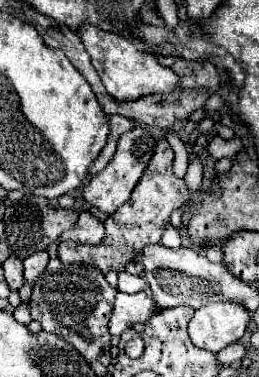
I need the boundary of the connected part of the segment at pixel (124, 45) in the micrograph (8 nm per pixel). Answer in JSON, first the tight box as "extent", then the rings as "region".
{"extent":[78,25,178,101],"region":[[[82,25],[78,29],[80,39],[88,47],[88,53],[92,57],[92,65],[96,67],[106,91],[118,99],[118,101],[136,101],[138,97],[160,93],[160,91],[176,91],[178,89],[178,77],[174,77],[174,71],[170,67],[164,67],[158,63],[158,59],[138,49],[134,43],[130,43],[128,37],[102,31],[94,25]]]}

